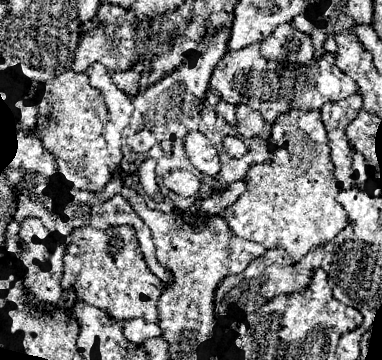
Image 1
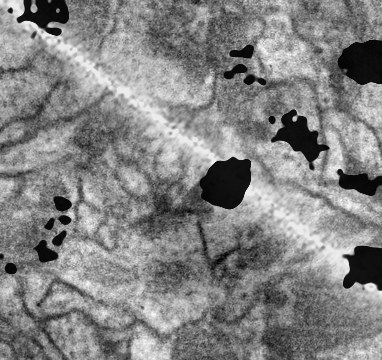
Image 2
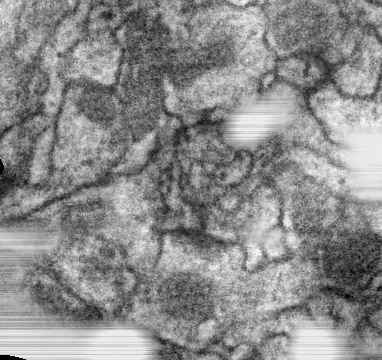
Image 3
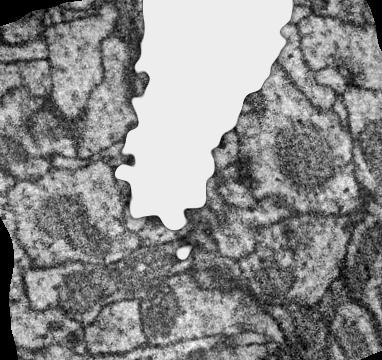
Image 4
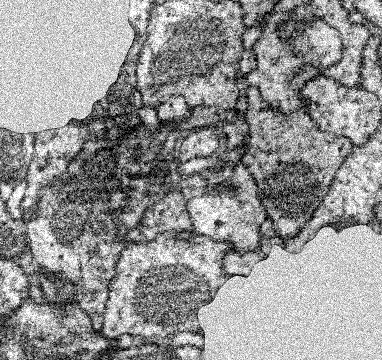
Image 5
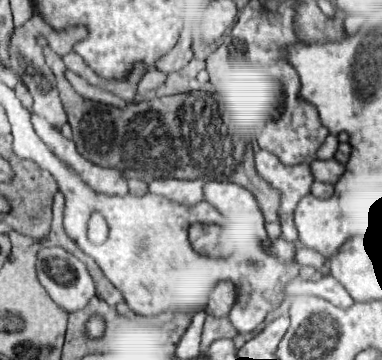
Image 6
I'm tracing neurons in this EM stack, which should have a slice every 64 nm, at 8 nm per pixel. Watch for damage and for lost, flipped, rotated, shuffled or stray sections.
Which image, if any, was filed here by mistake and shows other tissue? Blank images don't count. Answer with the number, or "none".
6

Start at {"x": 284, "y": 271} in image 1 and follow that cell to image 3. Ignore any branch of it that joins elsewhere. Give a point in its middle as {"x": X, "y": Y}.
{"x": 95, "y": 269}

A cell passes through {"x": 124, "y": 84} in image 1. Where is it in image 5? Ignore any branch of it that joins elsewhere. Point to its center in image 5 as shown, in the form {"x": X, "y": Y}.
{"x": 293, "y": 162}

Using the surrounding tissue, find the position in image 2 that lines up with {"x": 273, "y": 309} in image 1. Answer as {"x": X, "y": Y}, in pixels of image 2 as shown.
{"x": 264, "y": 290}

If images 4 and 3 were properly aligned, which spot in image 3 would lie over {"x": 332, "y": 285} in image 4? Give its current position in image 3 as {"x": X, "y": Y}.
{"x": 51, "y": 271}

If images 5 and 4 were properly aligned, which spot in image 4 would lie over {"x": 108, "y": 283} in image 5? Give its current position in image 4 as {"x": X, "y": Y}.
{"x": 316, "y": 224}

